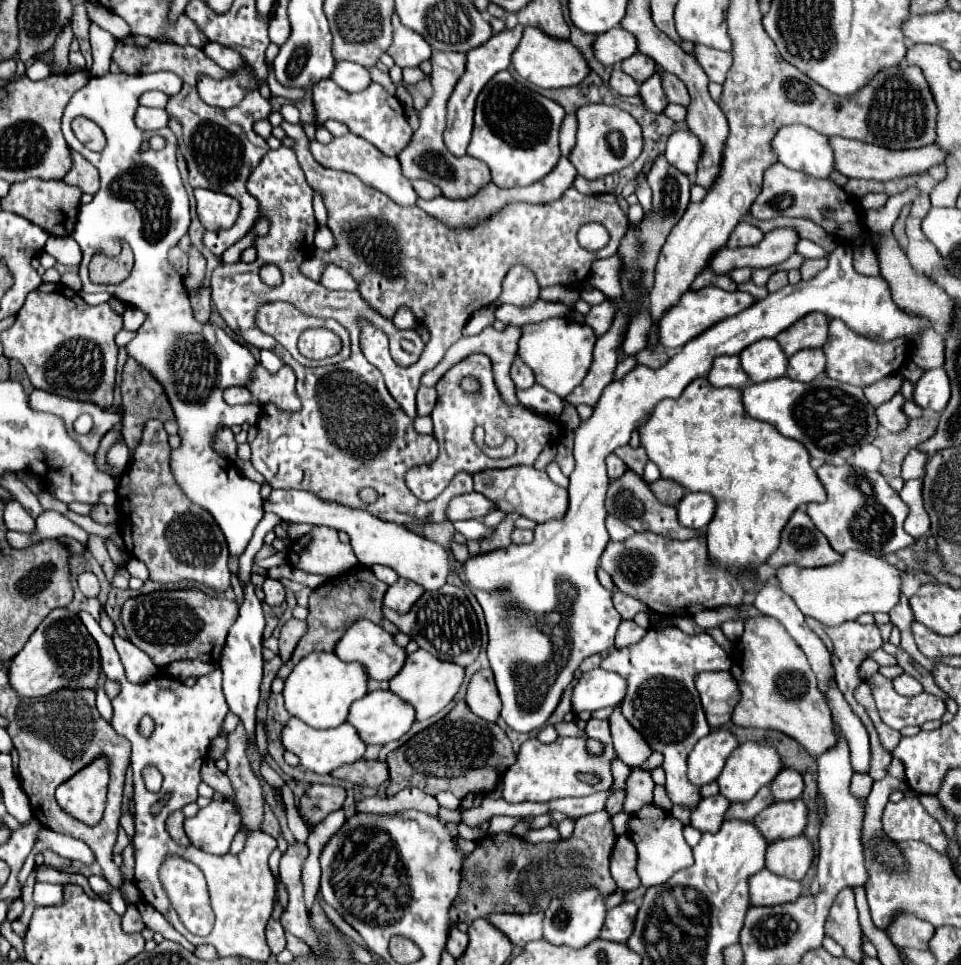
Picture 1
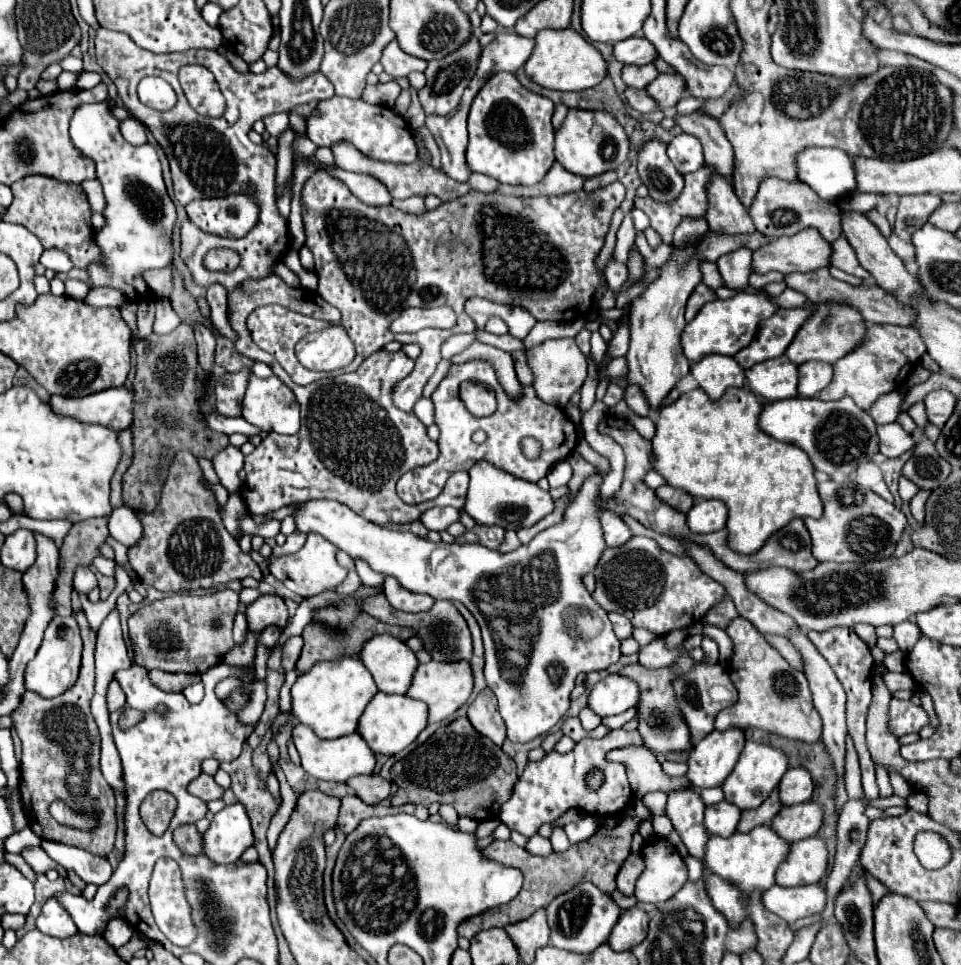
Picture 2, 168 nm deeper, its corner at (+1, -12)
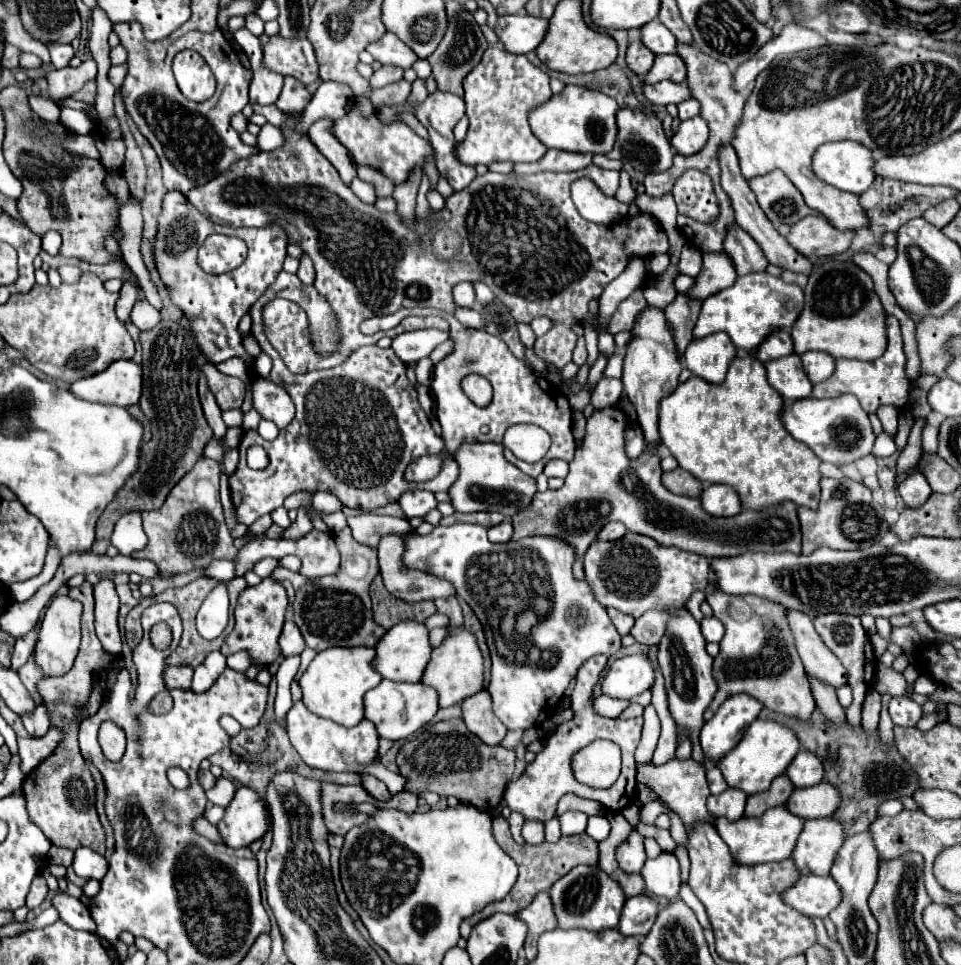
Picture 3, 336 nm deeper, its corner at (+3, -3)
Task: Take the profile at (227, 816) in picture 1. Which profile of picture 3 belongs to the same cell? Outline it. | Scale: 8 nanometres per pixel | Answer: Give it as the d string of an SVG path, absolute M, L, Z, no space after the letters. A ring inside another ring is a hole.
M240 787L226 807L224 819L218 823L218 831L230 849L248 847L256 839L262 839L268 831L268 815L264 801L248 787Z

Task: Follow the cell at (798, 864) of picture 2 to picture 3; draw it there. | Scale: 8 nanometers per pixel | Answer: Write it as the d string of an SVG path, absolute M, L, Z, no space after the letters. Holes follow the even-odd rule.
M808 819L792 859L802 875L830 875L830 867L844 843L844 827L836 819Z

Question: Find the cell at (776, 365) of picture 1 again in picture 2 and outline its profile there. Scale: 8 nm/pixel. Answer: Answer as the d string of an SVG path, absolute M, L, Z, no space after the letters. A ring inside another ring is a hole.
M786 356L764 360L746 370L746 380L750 392L766 398L768 402L794 398L798 384L798 366L792 364Z

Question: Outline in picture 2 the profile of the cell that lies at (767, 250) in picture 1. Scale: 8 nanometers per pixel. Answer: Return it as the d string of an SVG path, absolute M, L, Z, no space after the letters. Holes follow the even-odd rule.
M806 228L794 236L782 236L770 244L754 250L752 272L766 274L770 270L790 272L812 272L822 266L830 266L830 244Z

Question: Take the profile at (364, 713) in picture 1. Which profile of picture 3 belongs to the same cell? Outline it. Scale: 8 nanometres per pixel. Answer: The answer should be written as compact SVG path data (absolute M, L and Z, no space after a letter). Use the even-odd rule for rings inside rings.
M384 679L376 689L366 693L364 709L366 719L370 719L376 725L380 737L398 741L432 721L432 717L438 711L438 693L424 683L396 683Z

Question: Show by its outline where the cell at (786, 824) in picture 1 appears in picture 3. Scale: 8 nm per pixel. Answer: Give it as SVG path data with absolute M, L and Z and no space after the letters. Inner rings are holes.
M818 783L812 787L798 787L790 795L786 807L804 819L832 817L840 805L840 791L832 783Z

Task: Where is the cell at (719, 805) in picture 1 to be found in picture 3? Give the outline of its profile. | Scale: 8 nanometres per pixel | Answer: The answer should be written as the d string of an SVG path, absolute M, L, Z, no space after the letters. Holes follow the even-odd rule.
M728 787L724 793L708 797L708 811L712 817L728 817L730 821L734 821L744 815L746 799L748 795L744 791Z

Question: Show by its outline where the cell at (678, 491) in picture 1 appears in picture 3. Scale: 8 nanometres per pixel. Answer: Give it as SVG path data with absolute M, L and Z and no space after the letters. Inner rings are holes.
M674 469L662 475L662 483L664 487L668 487L668 491L676 493L676 495L690 495L690 497L700 497L704 483L700 479L694 479L688 471L684 469Z

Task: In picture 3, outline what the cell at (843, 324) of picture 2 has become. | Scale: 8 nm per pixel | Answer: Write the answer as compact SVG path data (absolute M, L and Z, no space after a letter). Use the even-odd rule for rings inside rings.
M826 259L808 275L804 295L804 311L790 331L794 339L794 351L798 355L816 349L826 351L836 359L874 361L884 355L888 347L886 311L874 291L870 275L862 271L856 263Z

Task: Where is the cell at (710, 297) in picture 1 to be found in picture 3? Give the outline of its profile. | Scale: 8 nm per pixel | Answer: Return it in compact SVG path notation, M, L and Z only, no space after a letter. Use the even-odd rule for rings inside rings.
M752 273L738 277L736 283L720 293L708 297L702 303L698 323L694 327L694 337L706 337L718 331L730 335L736 349L752 351L756 349L770 333L780 329L790 329L800 311L804 309L804 291L796 283L786 283L782 277L772 277L764 273Z

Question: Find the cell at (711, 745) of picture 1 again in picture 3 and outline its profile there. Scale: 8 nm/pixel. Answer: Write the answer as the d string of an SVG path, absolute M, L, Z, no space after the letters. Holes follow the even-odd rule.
M746 693L726 699L700 731L700 743L706 759L710 763L718 763L730 749L734 749L748 725L758 717L760 709L762 703Z

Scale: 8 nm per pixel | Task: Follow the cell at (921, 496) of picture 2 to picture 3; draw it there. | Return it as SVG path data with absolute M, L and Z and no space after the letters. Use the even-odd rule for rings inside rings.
M922 473L910 475L904 483L900 483L898 491L900 491L900 497L904 499L904 503L908 507L920 507L932 493L932 489L930 489L930 485Z

